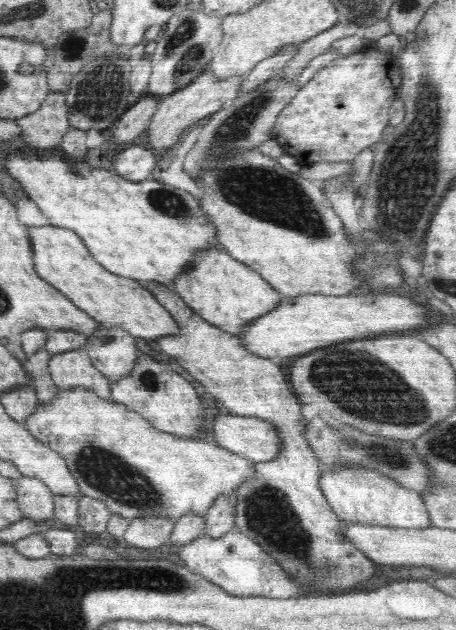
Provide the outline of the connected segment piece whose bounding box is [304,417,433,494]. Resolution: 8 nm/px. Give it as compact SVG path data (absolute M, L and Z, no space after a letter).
M314 417L311 421L305 420L304 437L308 439L308 445L316 453L316 457L318 457L320 463L328 467L328 469L332 469L332 471L340 467L345 467L346 465L348 467L360 465L362 467L368 467L368 469L376 469L376 471L380 471L380 473L384 473L384 475L398 481L402 487L414 490L420 494L424 494L424 492L428 492L432 488L432 480L428 482L428 476L432 478L433 474L426 472L422 460L416 456L416 452L412 448L413 441L370 436L370 434L366 434L362 430L356 430L356 428L352 428L350 425L340 424L339 426L332 426L326 423L321 417Z

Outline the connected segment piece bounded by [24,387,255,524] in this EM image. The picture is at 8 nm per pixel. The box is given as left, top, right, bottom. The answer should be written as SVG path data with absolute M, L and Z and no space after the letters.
M84 387L66 392L60 390L52 400L38 405L24 425L34 438L65 458L70 474L75 478L82 494L104 502L110 514L128 520L162 516L174 519L175 524L188 511L205 516L219 494L224 493L234 500L237 488L255 475L255 463L249 458L214 443L162 432L137 412L112 400L104 400Z

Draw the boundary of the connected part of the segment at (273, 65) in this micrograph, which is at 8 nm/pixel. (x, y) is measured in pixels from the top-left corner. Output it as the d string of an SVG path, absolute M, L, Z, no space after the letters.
M282 46L274 56L258 62L254 66L254 70L250 70L250 74L247 76L247 80L242 84L240 94L250 94L254 93L254 90L266 82L268 78L272 80L278 74L278 70L282 70L286 66L288 60L294 58L294 54L298 52L298 46Z

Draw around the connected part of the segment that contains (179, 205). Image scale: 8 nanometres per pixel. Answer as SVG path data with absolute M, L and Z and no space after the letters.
M31 150L30 154L25 154L23 151L15 151L6 157L6 170L8 174L18 181L18 184L22 186L23 190L28 194L28 197L38 206L39 211L50 219L50 222L54 226L68 228L74 231L86 245L86 248L90 251L90 254L104 267L106 270L126 277L129 279L137 280L138 282L154 282L168 286L172 286L173 280L178 273L184 273L188 265L191 264L191 260L196 253L207 249L208 247L218 247L217 234L214 225L209 221L209 218L202 212L200 202L198 202L197 196L186 190L180 190L170 184L164 184L154 178L148 178L140 182L134 182L126 180L123 176L116 175L110 170L91 170L90 175L82 176L75 172L71 165L66 162L59 153L42 154L38 150Z

